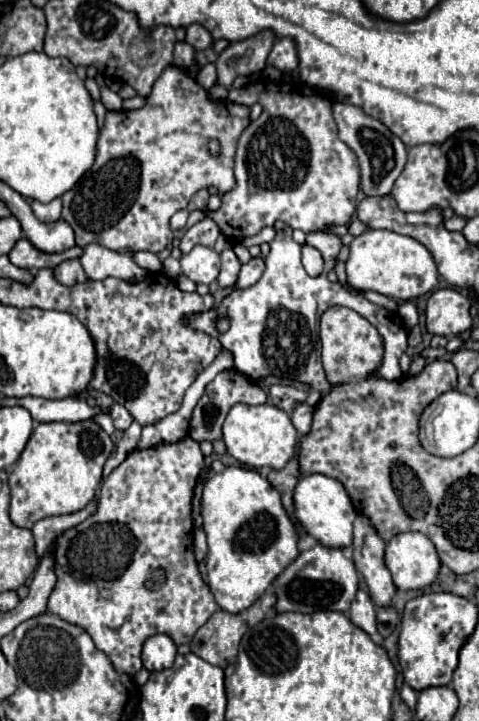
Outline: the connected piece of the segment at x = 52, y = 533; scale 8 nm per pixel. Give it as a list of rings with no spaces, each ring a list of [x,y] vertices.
[[[93,501],[81,511],[75,511],[69,515],[53,515],[53,517],[45,517],[45,519],[37,521],[33,525],[37,555],[43,557],[47,553],[51,541],[57,537],[57,533],[61,533],[61,529],[71,529],[73,525],[77,525],[77,521],[83,521],[89,515],[89,509],[93,509]]]

